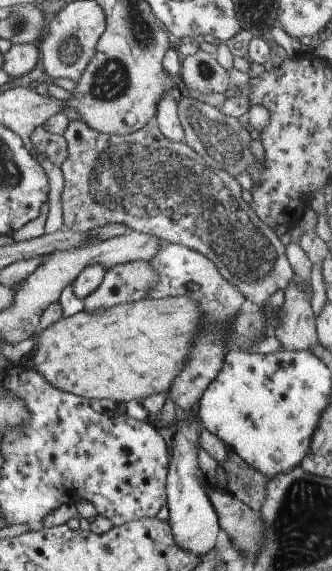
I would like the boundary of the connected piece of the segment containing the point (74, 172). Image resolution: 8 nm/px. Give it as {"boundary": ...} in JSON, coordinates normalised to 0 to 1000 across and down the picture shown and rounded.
{"boundary":[[[458,208],[434,224],[413,228],[389,236],[316,236],[289,231],[271,224],[253,212],[214,210],[202,226],[190,231],[190,238],[205,252],[202,273],[193,280],[178,280],[175,287],[187,296],[196,324],[184,338],[184,354],[190,368],[190,392],[199,399],[229,406],[271,406],[337,391],[361,391],[377,394],[386,403],[410,406],[452,408],[458,413],[488,417],[488,420],[512,426],[542,424],[578,438],[596,440],[602,445],[623,448],[657,468],[669,483],[702,503],[711,503],[741,524],[756,525],[765,532],[795,534],[834,508],[861,504],[861,499],[883,489],[883,469],[861,448],[861,429],[837,417],[825,399],[813,399],[795,392],[783,380],[765,371],[765,366],[729,349],[729,327],[711,313],[693,308],[660,289],[630,282],[620,273],[584,264],[560,250],[518,249],[503,238],[488,235],[476,224],[473,214]]]}

